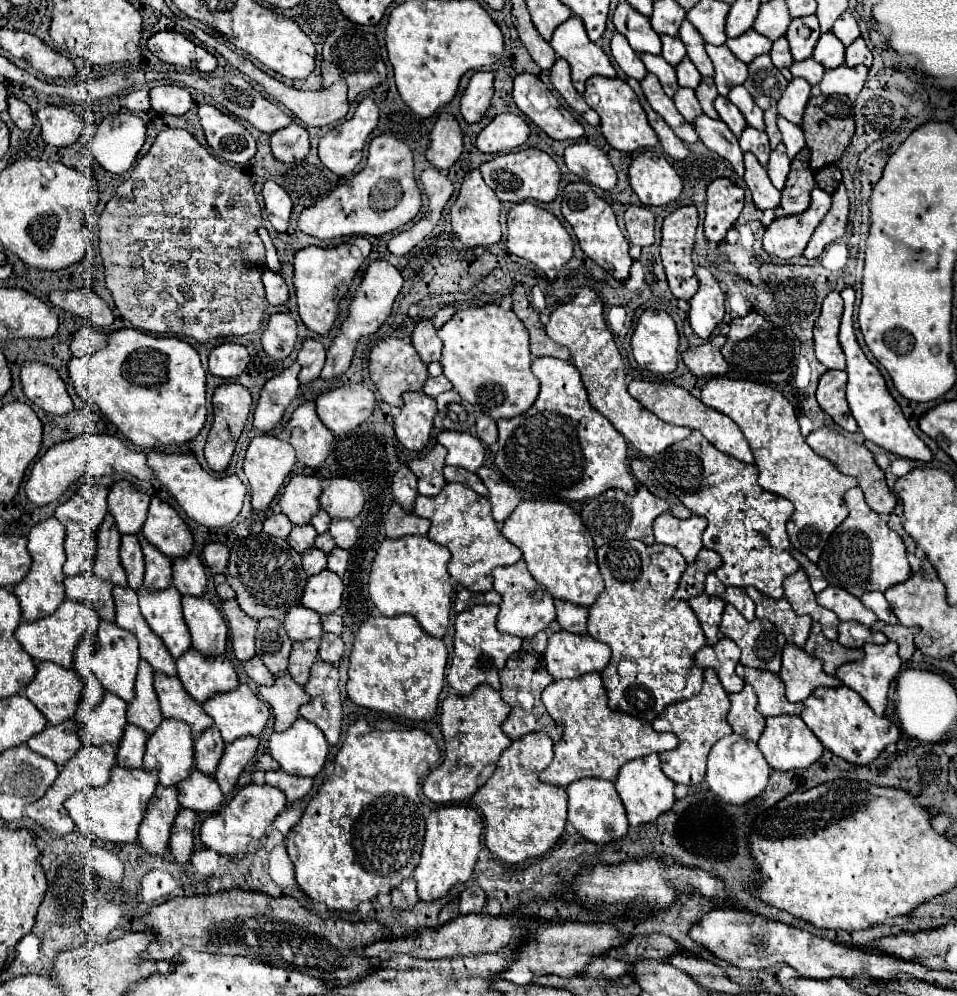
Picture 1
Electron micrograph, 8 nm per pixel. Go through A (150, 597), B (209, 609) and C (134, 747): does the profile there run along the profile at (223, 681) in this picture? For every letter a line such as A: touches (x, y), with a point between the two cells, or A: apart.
A: touches (183, 652)
B: touches (204, 655)
C: apart

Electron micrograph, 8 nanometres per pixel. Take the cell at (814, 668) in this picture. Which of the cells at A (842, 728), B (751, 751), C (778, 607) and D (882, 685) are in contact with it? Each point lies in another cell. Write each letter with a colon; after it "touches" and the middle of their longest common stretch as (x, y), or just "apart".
A: touches (821, 687)
B: apart
C: touches (795, 645)
D: touches (839, 679)

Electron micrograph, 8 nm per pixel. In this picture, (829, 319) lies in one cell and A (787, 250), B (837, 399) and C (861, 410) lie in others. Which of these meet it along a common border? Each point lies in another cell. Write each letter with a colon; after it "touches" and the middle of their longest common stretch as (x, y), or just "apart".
A: apart
B: touches (836, 369)
C: touches (838, 331)

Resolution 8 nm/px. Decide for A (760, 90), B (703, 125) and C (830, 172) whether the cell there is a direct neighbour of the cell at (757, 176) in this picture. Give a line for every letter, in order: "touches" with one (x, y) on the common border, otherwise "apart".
A: apart
B: touches (744, 164)
C: apart

